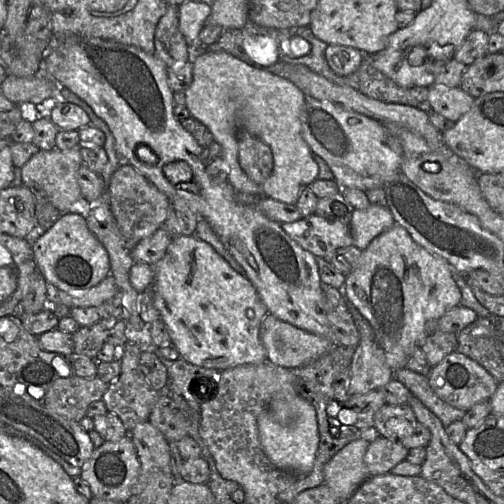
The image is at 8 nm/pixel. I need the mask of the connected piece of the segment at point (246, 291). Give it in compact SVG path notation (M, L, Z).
M191 236L173 237L165 255L154 266L154 278L151 286L155 308L159 311L160 317L165 323L171 342L177 348L180 357L185 361L205 368L225 370L244 364L259 364L267 361L267 351L260 339L260 325L264 317L269 313L266 305L261 300L252 282L243 274L234 270L229 263L219 255L216 250L207 242Z

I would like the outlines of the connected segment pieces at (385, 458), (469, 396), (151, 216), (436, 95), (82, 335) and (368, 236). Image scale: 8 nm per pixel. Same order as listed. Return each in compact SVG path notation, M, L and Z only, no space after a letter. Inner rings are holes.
M378 437L369 444L364 457L369 476L389 473L407 458L408 453L409 450L401 442Z
M458 351L448 354L439 364L432 367L427 379L441 400L465 412L477 403L490 400L499 385L483 366Z
M122 163L110 178L109 209L122 234L129 241L140 241L162 227L169 213L169 200L131 165Z
M433 84L428 88L430 112L440 114L454 123L470 110L474 102L474 98L460 87Z
M100 320L95 324L80 327L72 334L74 341L74 356L95 358L105 344L108 329L117 321Z
M372 204L365 209L354 209L350 221L353 244L364 250L378 235L395 224L388 206Z

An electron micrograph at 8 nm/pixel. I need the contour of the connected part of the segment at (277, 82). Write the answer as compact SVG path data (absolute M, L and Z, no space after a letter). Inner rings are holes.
M199 51L192 57L193 81L185 90L186 107L191 117L204 124L214 137L223 152L221 157L228 173L228 182L233 188L249 194L263 193L265 196L287 204L296 204L301 191L317 180L319 167L313 153L302 136L302 112L306 96L289 80L254 67L227 52ZM240 130L259 138L267 144L273 155L273 172L262 184L257 185L244 171L241 171L238 160L238 139Z

